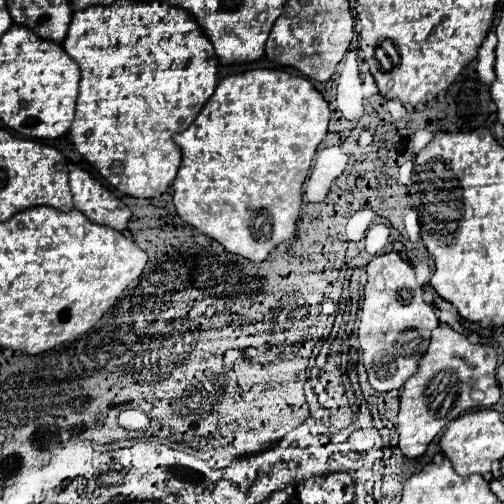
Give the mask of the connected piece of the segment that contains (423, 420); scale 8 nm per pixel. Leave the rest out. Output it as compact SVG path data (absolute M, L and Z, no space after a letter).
M438 326L432 332L430 346L420 358L418 372L408 378L400 394L398 434L400 450L408 458L418 458L426 452L432 438L444 430L454 418L470 408L492 406L502 392L496 380L496 350L490 344L472 344L466 334L450 326Z

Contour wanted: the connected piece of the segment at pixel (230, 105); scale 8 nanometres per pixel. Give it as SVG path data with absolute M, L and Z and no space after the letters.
M254 68L254 70L246 70L246 72L238 72L238 74L230 74L226 78L220 80L220 84L216 86L216 92L210 96L210 100L204 104L204 108L200 110L200 114L196 116L196 120L180 134L174 136L174 142L180 146L182 150L182 164L178 170L178 176L174 178L172 190L174 190L174 206L178 216L194 226L196 230L200 230L202 234L206 234L208 238L220 242L228 252L238 254L242 258L248 258L252 262L262 262L266 260L266 256L270 254L272 248L276 248L278 244L292 240L294 232L296 232L296 222L300 216L300 206L302 206L302 184L308 176L308 170L312 166L312 158L314 152L318 148L318 144L326 138L326 130L328 130L328 122L330 122L330 110L326 100L322 98L322 94L314 88L314 84L304 78L304 76L294 76L286 70L280 68Z

